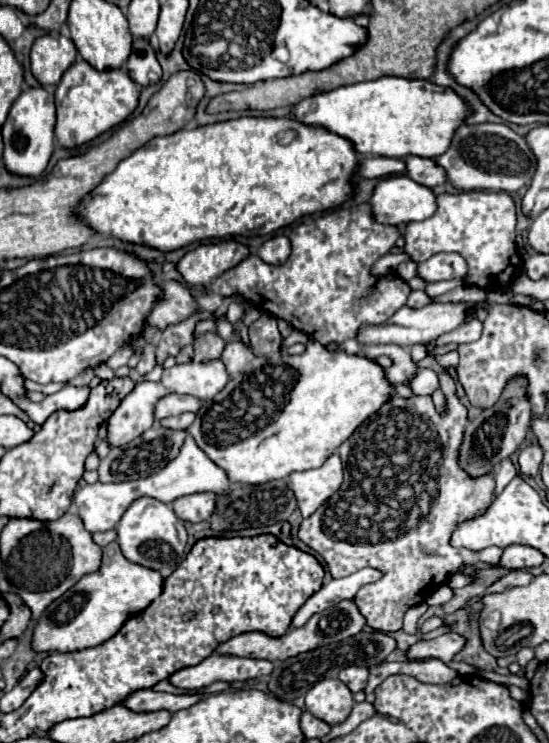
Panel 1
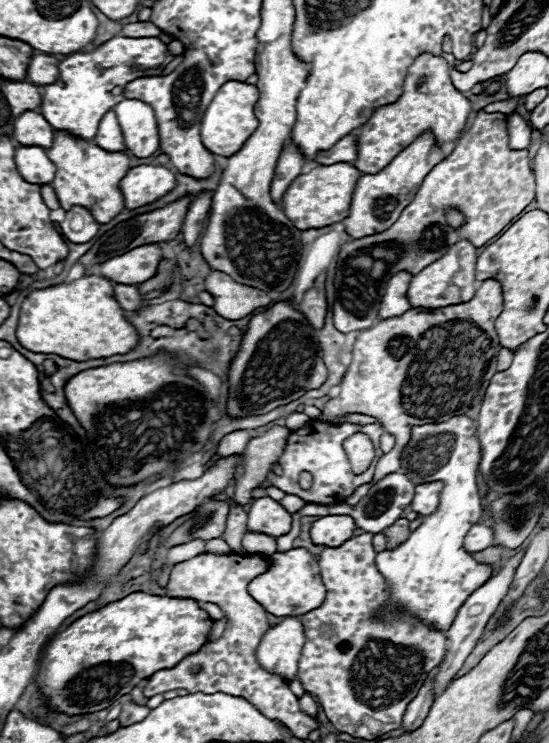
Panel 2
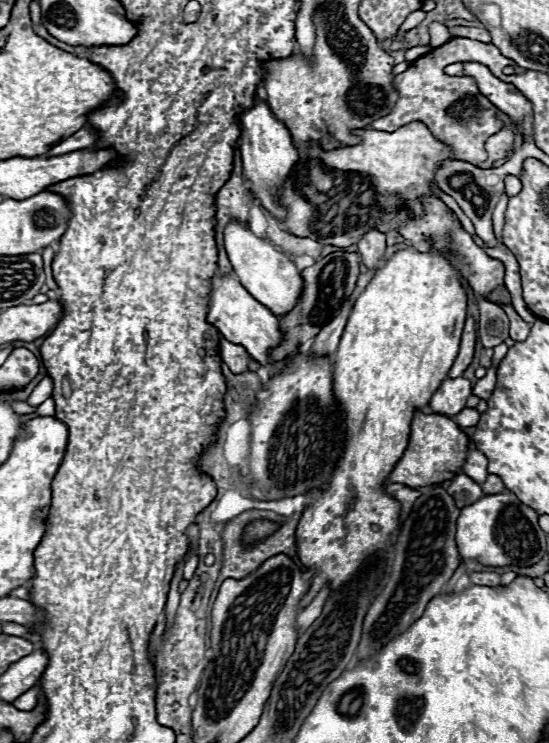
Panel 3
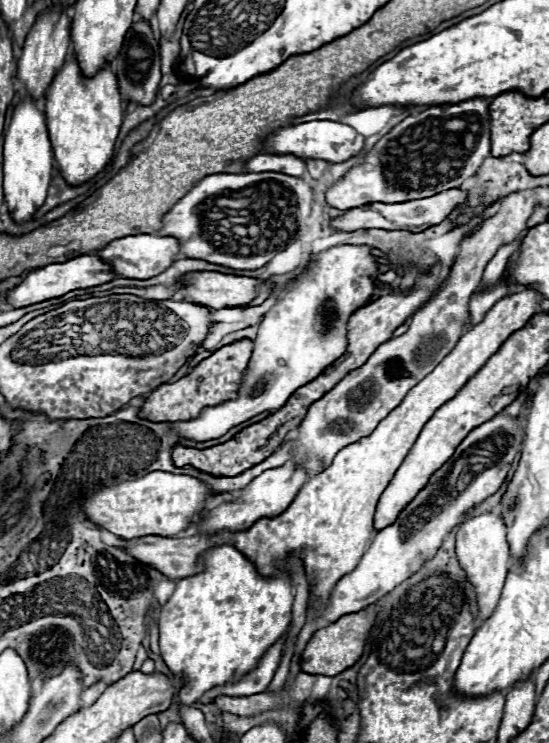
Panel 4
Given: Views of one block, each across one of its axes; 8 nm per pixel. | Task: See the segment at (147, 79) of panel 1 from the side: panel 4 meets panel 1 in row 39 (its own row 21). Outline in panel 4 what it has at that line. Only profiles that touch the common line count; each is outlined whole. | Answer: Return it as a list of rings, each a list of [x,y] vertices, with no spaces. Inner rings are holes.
[[[136,20],[126,34],[126,40],[124,40],[124,46],[122,46],[118,58],[112,62],[112,68],[116,72],[118,86],[120,86],[120,96],[126,104],[150,106],[156,100],[162,74],[160,74],[160,54],[154,48],[160,48],[160,44],[152,34],[150,24]]]

